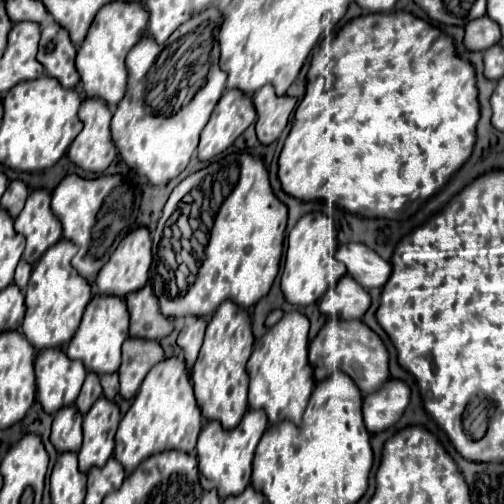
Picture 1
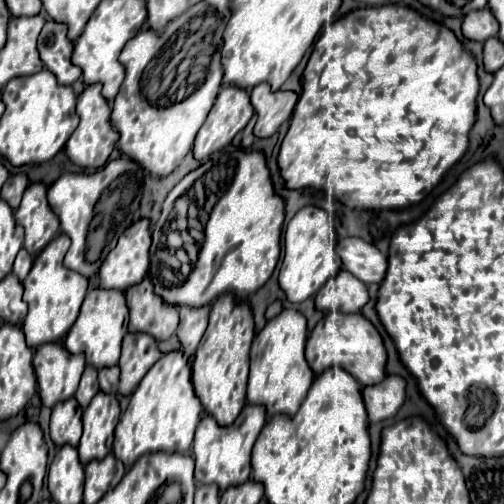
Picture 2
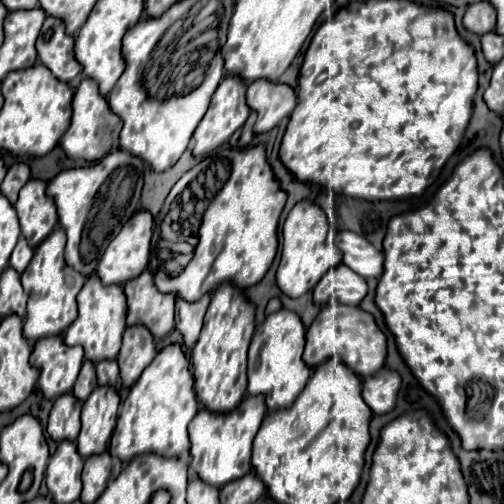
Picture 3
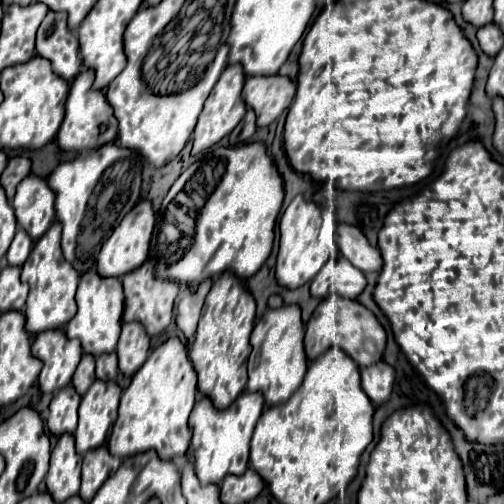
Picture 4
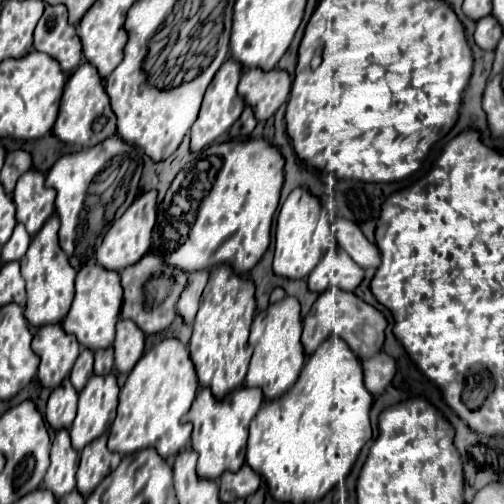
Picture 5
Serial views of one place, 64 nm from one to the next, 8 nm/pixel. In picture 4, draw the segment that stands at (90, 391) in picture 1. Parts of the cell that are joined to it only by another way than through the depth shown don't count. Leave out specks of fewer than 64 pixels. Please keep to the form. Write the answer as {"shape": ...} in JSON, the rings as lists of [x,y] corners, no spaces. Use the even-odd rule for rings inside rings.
{"shape":[[[84,354],[80,364],[78,364],[78,370],[76,370],[74,378],[72,378],[72,384],[74,384],[76,392],[80,396],[84,396],[84,392],[92,386],[94,380],[96,380],[96,376],[94,376],[94,358],[90,354]]]}

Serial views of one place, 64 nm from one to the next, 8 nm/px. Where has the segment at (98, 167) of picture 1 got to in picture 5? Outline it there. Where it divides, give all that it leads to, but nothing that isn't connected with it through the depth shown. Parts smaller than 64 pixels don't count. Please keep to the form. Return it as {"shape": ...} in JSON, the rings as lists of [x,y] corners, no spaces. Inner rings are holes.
{"shape":[[[88,62],[80,64],[66,82],[62,104],[60,104],[60,114],[58,114],[58,120],[56,120],[56,126],[54,126],[54,136],[64,144],[88,146],[90,140],[92,140],[92,134],[94,134],[92,124],[96,122],[98,116],[104,114],[104,110],[108,106],[110,106],[110,102],[108,102],[108,96],[104,92],[104,86],[100,82],[98,70]]]}

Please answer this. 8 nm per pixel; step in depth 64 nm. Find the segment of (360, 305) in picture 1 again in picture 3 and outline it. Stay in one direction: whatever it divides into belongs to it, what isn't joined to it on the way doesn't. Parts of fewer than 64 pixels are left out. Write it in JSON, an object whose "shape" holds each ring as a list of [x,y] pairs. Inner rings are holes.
{"shape":[[[340,264],[336,268],[330,268],[318,282],[318,286],[314,288],[314,302],[324,306],[330,300],[336,300],[340,304],[358,306],[366,296],[366,290],[366,280],[352,272],[348,266]]]}

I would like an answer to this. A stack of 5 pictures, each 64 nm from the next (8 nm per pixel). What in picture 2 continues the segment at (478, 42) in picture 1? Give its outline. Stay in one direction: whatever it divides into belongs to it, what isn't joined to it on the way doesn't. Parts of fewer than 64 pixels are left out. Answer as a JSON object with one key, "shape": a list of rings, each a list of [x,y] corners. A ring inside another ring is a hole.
{"shape":[[[488,8],[484,10],[476,10],[476,12],[470,12],[464,22],[462,22],[462,34],[468,38],[468,40],[474,40],[474,42],[480,42],[484,44],[488,38],[494,38],[498,36],[498,20],[492,16],[492,12]]]}

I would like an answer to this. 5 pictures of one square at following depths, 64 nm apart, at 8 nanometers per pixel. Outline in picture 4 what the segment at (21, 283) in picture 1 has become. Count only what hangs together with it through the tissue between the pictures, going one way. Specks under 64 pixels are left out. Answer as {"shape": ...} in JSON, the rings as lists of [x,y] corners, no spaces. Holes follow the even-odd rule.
{"shape":[[[18,228],[16,238],[14,238],[14,242],[6,254],[8,264],[10,266],[22,266],[28,260],[30,252],[32,252],[32,240],[28,238],[28,234],[22,228]]]}

